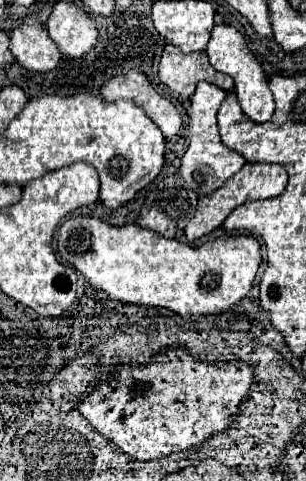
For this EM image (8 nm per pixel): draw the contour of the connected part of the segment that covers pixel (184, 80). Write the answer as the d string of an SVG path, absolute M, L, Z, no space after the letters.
M166 45L162 53L158 77L164 85L168 85L172 91L176 91L182 97L192 97L200 81L218 85L224 91L232 91L234 87L234 81L228 75L216 71L210 65L206 51L186 55L174 45Z

